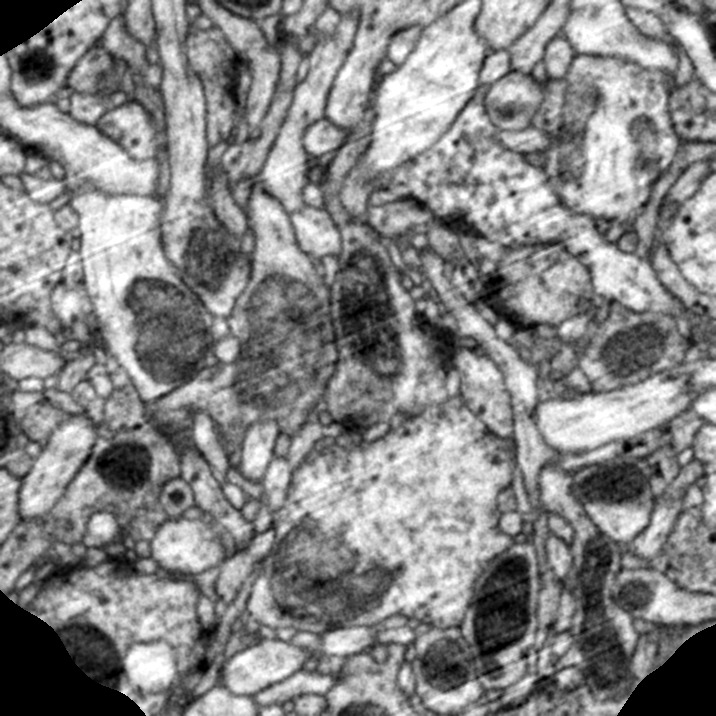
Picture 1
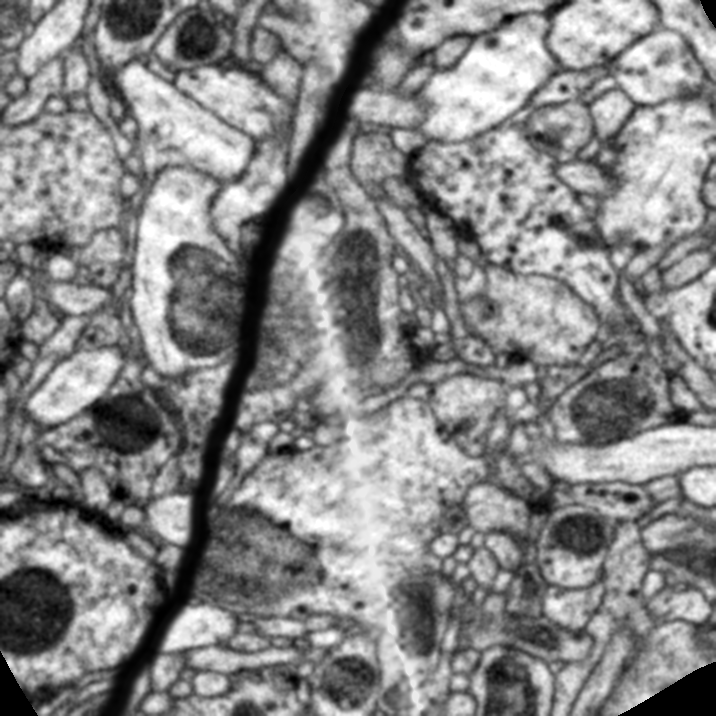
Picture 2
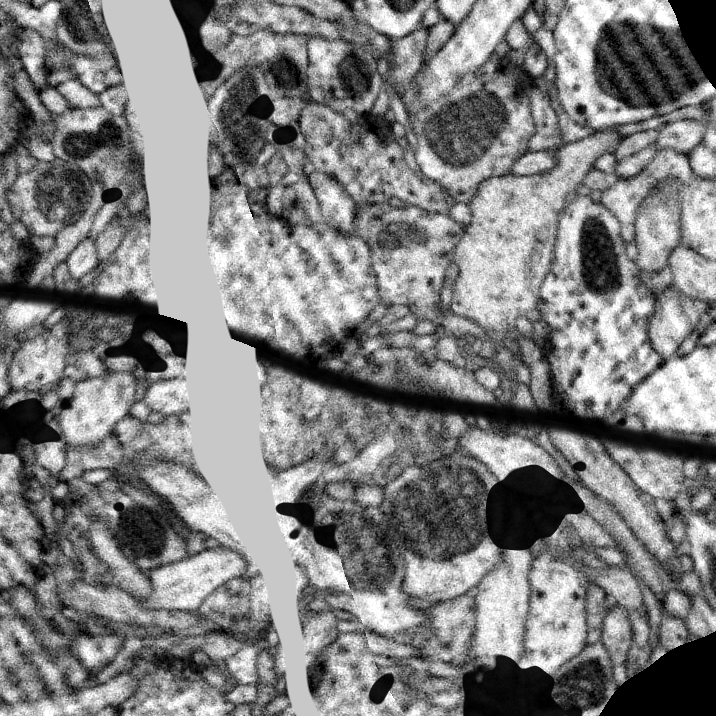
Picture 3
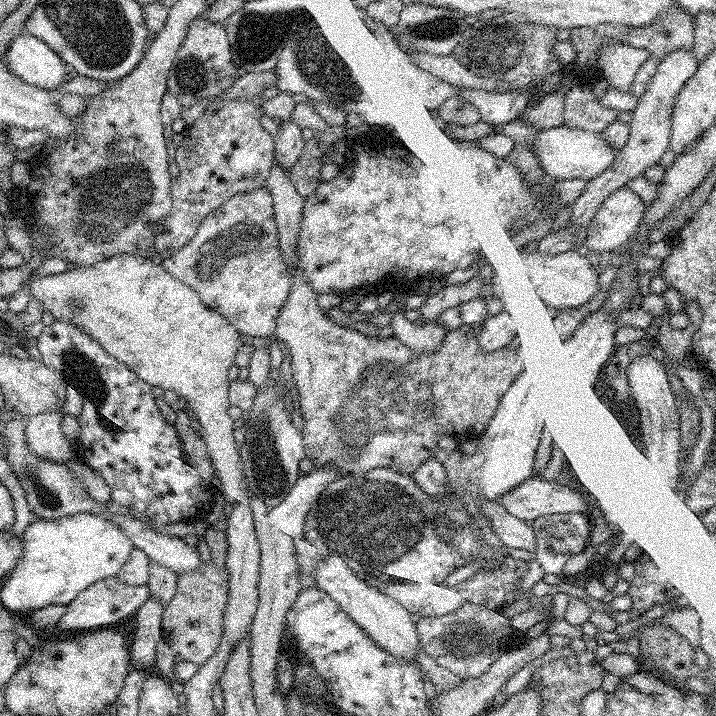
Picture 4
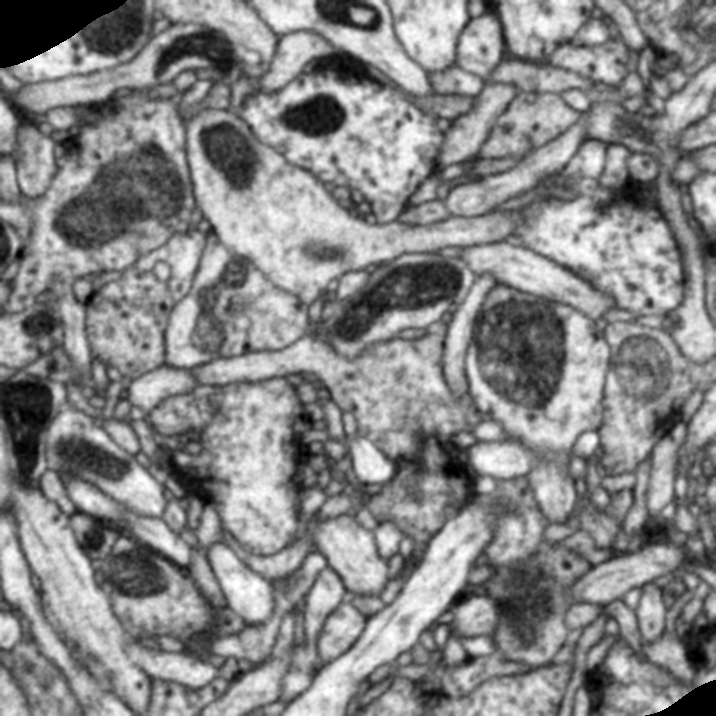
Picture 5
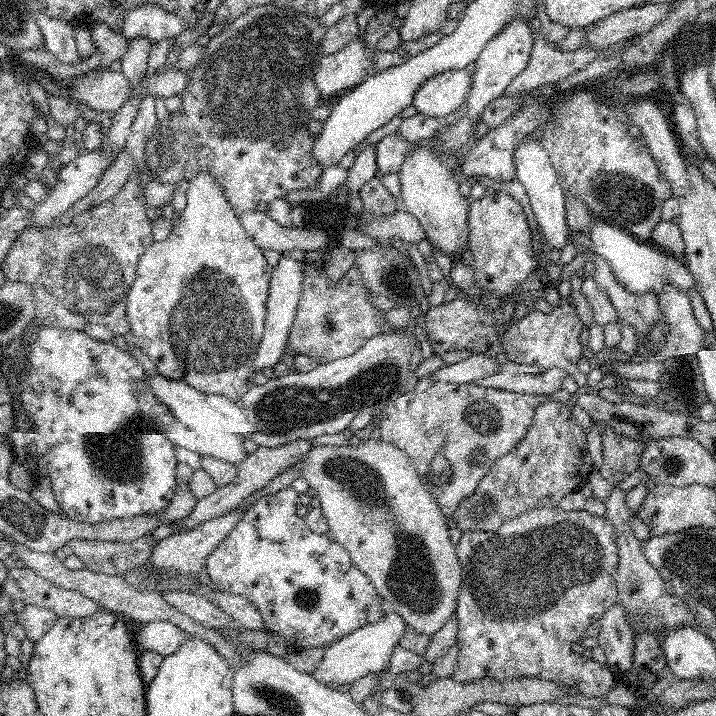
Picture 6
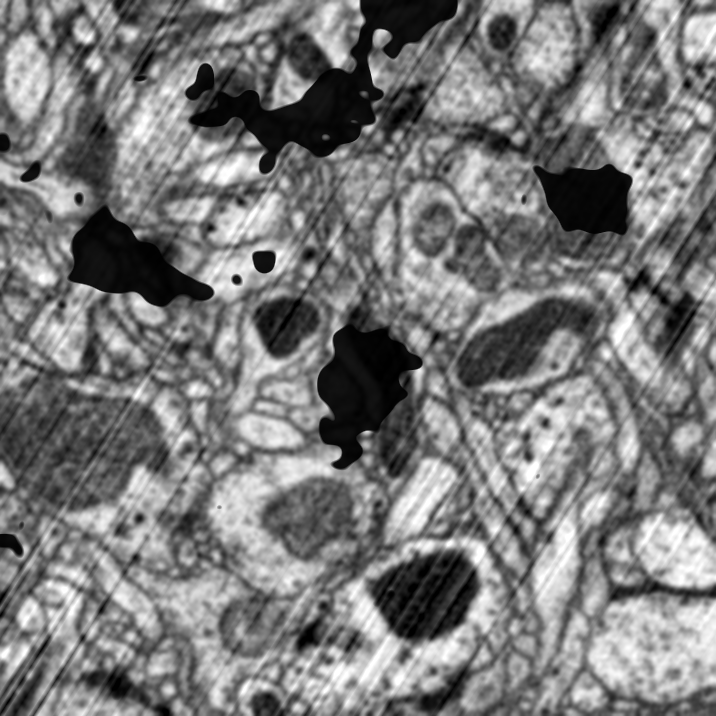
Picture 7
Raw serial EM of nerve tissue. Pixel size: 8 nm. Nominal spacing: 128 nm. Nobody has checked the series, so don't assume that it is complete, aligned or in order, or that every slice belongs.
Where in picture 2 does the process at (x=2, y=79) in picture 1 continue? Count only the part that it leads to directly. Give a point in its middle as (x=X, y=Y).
(x=175, y=130)

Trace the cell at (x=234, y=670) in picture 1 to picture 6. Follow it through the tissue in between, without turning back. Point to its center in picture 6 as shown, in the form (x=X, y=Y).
(x=533, y=169)

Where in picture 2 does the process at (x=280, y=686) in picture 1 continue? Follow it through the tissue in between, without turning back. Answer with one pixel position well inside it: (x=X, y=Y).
(x=228, y=660)

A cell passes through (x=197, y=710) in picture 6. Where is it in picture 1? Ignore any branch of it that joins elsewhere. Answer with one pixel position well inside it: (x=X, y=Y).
(x=421, y=98)

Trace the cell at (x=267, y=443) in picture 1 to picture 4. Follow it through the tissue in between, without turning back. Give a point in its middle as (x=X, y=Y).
(x=499, y=331)

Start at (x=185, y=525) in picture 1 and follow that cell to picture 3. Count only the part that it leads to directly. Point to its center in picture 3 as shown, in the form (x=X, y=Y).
(x=88, y=417)

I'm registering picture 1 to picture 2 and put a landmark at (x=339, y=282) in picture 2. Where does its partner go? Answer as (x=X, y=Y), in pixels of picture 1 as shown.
(x=354, y=301)

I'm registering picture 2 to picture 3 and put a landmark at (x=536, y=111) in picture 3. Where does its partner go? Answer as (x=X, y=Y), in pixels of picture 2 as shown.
(x=662, y=355)

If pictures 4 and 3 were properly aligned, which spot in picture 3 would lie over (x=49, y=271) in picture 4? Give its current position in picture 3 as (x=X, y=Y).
(x=562, y=158)

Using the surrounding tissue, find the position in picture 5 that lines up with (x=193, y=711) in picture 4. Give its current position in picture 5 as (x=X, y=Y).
(x=616, y=93)

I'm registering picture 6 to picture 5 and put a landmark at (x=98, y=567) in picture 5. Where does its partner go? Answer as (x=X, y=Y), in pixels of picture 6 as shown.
(x=671, y=214)

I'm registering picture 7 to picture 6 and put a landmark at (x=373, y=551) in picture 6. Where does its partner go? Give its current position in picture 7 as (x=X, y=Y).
(x=551, y=349)

